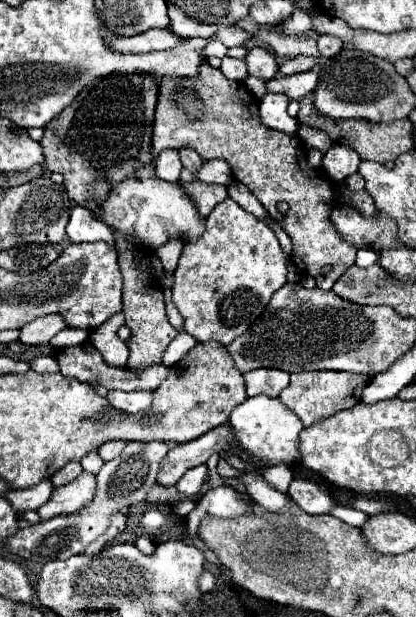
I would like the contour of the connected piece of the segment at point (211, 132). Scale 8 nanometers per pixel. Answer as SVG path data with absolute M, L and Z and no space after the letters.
M207 60L201 62L201 68L197 76L191 78L171 78L163 76L159 82L159 100L155 108L155 120L153 120L153 140L151 140L151 152L155 156L161 154L165 148L193 148L199 152L203 160L213 160L213 158L223 158L229 162L233 170L233 178L243 182L249 192L261 200L265 210L275 218L281 228L289 234L293 242L293 264L303 272L309 274L317 280L317 288L331 290L331 286L339 280L339 276L355 264L355 254L357 250L351 244L345 244L339 234L335 232L329 214L333 206L339 204L337 200L337 190L335 182L327 178L323 170L313 170L305 162L305 172L301 170L301 160L307 156L307 150L299 138L289 138L283 132L265 128L259 120L257 112L257 98L247 90L243 82L229 82L221 70L209 66Z

